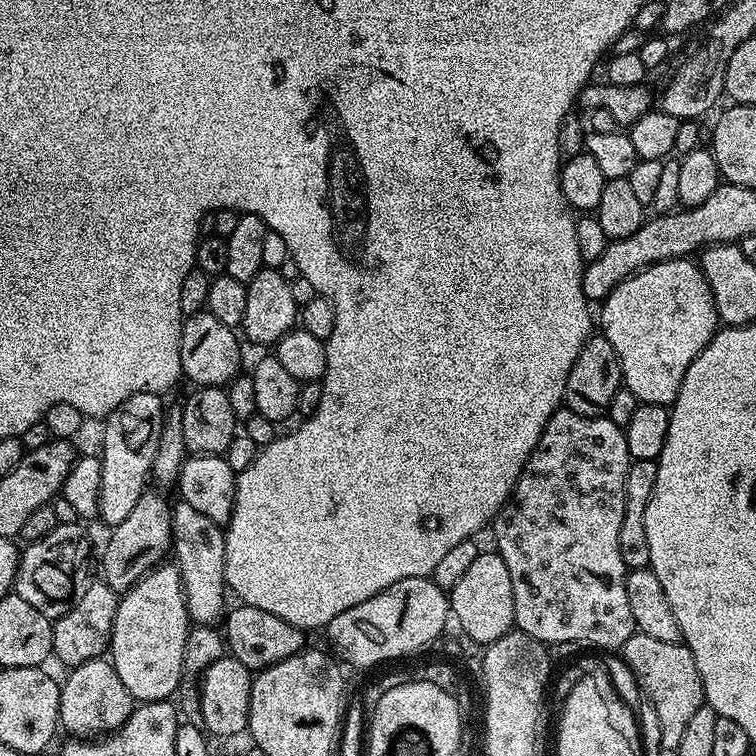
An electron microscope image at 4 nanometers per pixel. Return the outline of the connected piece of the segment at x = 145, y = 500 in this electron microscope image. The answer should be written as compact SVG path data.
M145 490L142 498L138 498L138 506L130 510L126 522L111 529L112 537L104 548L102 580L118 594L133 588L146 573L151 572L169 555L172 547L172 510L169 501L164 501L158 493L152 491Z

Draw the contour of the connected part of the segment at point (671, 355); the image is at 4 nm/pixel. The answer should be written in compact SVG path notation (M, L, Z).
M691 259L667 260L649 268L643 268L629 280L623 280L616 289L606 297L598 308L598 324L602 334L614 346L620 359L620 374L623 387L634 394L641 404L662 404L671 406L676 401L682 378L698 354L718 331L718 319L711 288L707 278L701 272L699 263Z

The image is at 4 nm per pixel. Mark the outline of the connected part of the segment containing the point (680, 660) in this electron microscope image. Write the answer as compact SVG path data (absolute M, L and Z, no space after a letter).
M636 631L624 644L622 659L636 676L641 693L652 703L652 712L656 715L657 726L660 727L661 746L675 750L690 718L706 703L694 654L690 654L688 645L683 642L658 642Z

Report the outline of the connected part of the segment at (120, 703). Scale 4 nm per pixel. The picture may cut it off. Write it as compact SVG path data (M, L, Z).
M97 658L82 662L71 669L68 681L60 689L60 728L76 738L100 738L124 724L132 713L132 695L122 686L118 670L114 670L111 659Z

